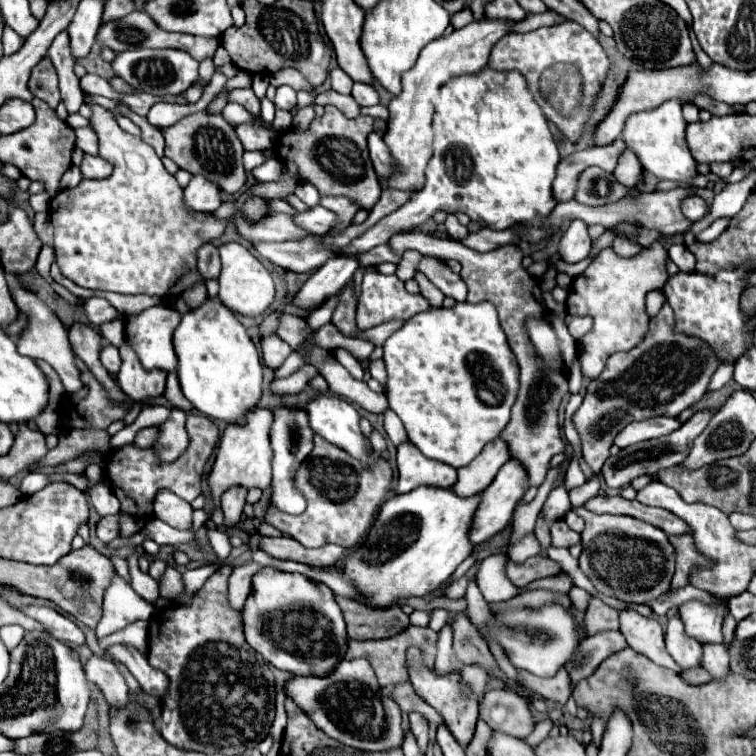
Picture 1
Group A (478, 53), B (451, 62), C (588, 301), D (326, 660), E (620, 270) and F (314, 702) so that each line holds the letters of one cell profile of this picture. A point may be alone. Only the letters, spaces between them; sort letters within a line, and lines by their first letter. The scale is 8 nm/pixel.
A B
C E
D
F

